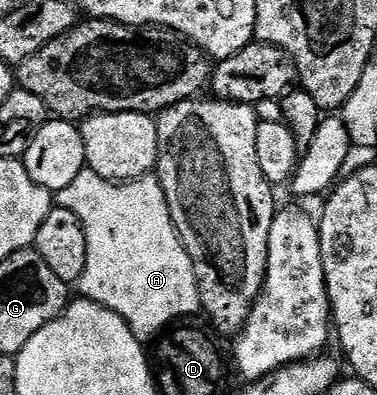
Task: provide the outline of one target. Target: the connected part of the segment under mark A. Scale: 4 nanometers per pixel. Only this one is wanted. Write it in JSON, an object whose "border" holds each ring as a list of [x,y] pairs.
{"border":[[[86,168],[79,172],[79,176],[75,176],[75,180],[71,180],[71,184],[67,184],[67,188],[56,191],[55,202],[60,209],[70,210],[75,212],[75,216],[79,216],[87,236],[87,268],[83,272],[79,283],[79,289],[81,289],[79,291],[80,297],[90,298],[91,301],[97,302],[100,306],[111,308],[111,312],[118,314],[129,325],[133,335],[142,340],[155,337],[164,326],[170,325],[169,327],[172,327],[174,325],[172,322],[176,318],[185,318],[188,314],[198,313],[201,310],[201,293],[197,287],[197,277],[195,276],[195,268],[191,264],[191,256],[187,256],[187,252],[181,243],[181,237],[177,235],[177,229],[171,220],[171,212],[167,208],[165,193],[156,177],[146,176],[138,178],[135,182],[118,184],[103,180],[103,176],[99,176],[94,170]]]}

